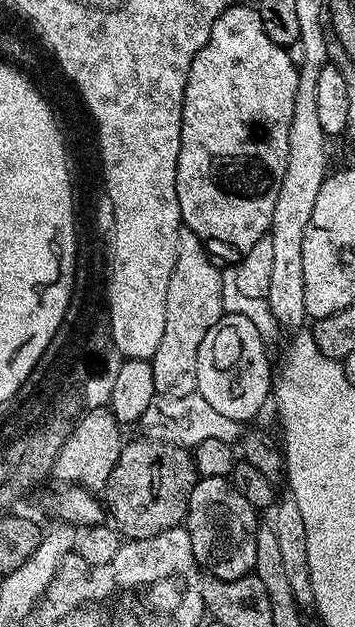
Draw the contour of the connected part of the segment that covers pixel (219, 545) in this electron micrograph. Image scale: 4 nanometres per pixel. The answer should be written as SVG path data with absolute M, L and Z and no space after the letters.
M225 477L197 478L190 493L190 505L186 516L186 526L190 533L190 545L194 549L192 557L200 562L207 574L227 579L240 579L253 574L254 553L256 552L257 508L239 495Z

